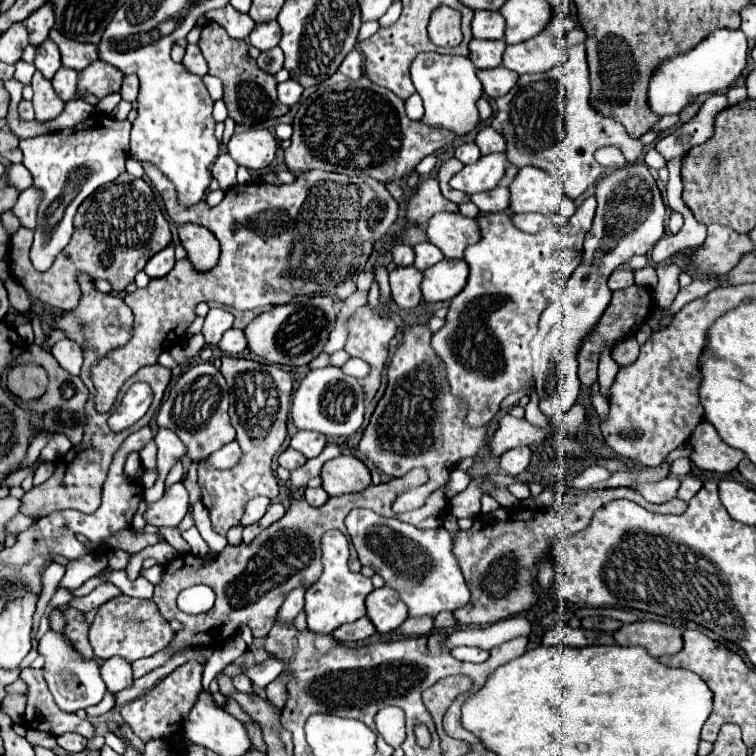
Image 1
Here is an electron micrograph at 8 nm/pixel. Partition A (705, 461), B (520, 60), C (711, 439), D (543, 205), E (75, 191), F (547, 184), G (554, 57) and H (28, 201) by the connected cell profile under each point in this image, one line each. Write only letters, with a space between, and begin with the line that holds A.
A C
B G
D F
E
H

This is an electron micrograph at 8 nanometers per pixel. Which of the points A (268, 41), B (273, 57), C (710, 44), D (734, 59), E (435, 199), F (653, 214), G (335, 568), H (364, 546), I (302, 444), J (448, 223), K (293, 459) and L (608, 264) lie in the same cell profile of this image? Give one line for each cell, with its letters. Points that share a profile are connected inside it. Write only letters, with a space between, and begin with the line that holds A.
A
B
C D
E
F L
G
H
I
J
K

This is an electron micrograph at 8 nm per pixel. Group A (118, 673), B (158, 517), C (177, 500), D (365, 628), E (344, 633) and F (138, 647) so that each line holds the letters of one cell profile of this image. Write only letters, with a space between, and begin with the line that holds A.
A
B C
D E
F

